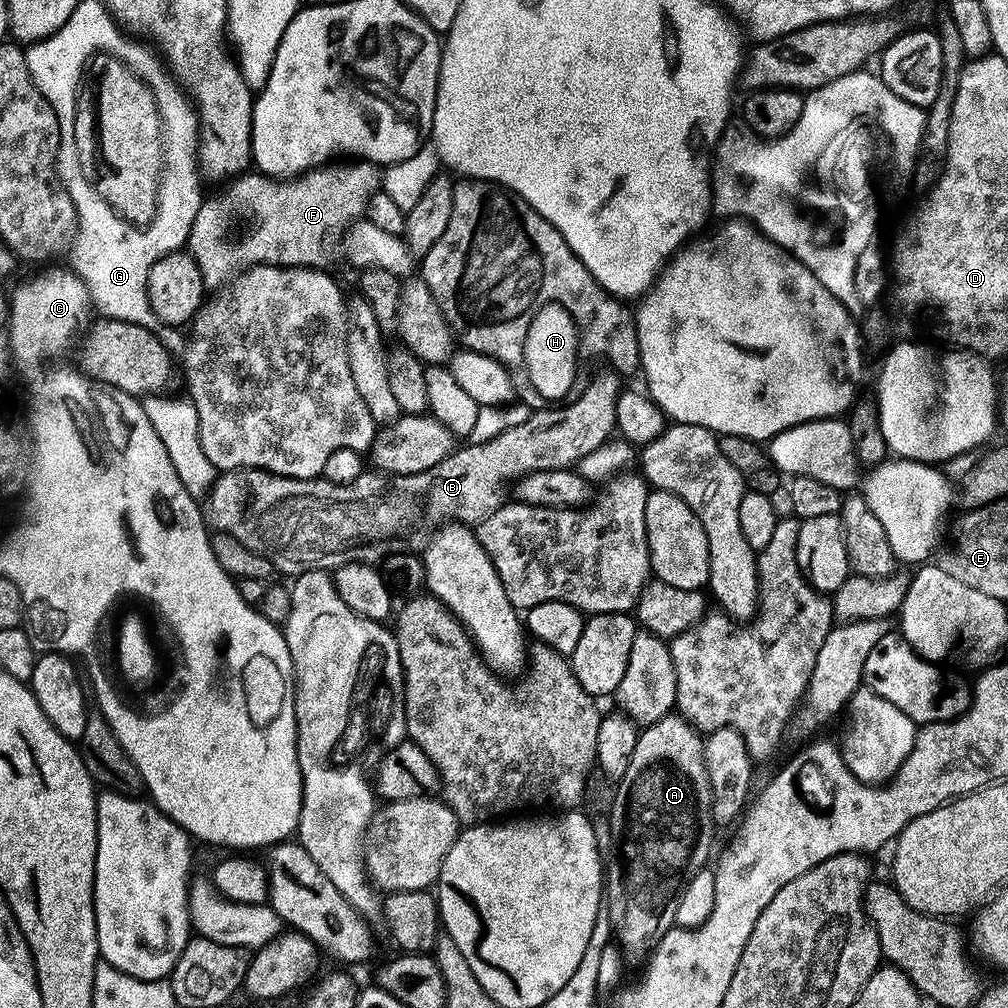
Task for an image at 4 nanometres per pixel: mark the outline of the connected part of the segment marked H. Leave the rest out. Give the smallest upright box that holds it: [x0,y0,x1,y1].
[526,306,590,406]

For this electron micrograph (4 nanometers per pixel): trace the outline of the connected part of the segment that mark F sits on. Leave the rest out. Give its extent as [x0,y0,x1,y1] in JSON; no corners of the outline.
[187,162,382,290]

